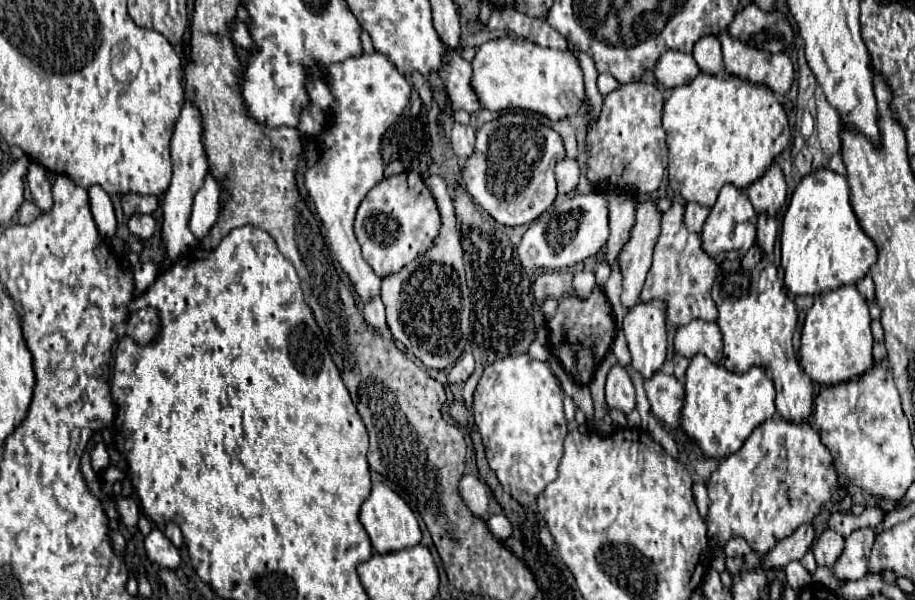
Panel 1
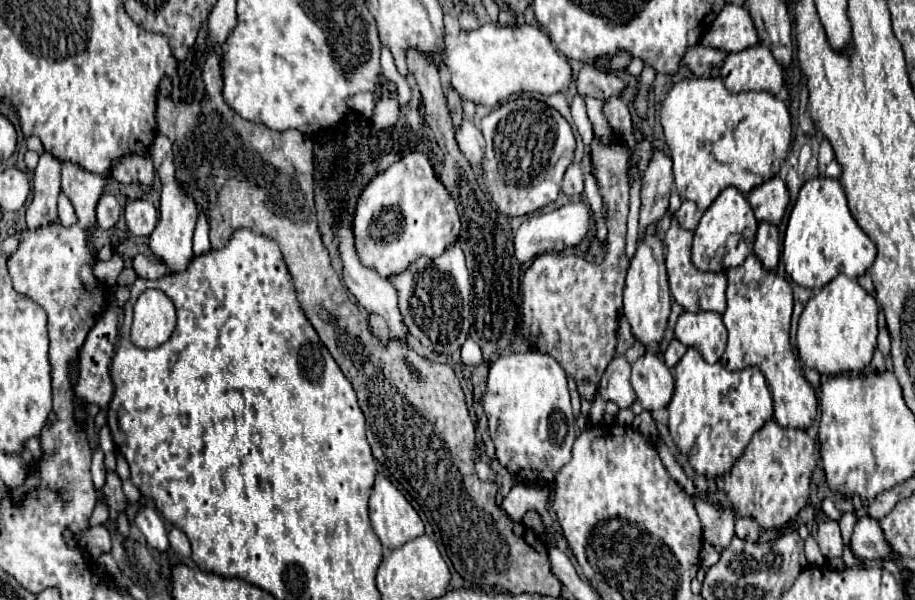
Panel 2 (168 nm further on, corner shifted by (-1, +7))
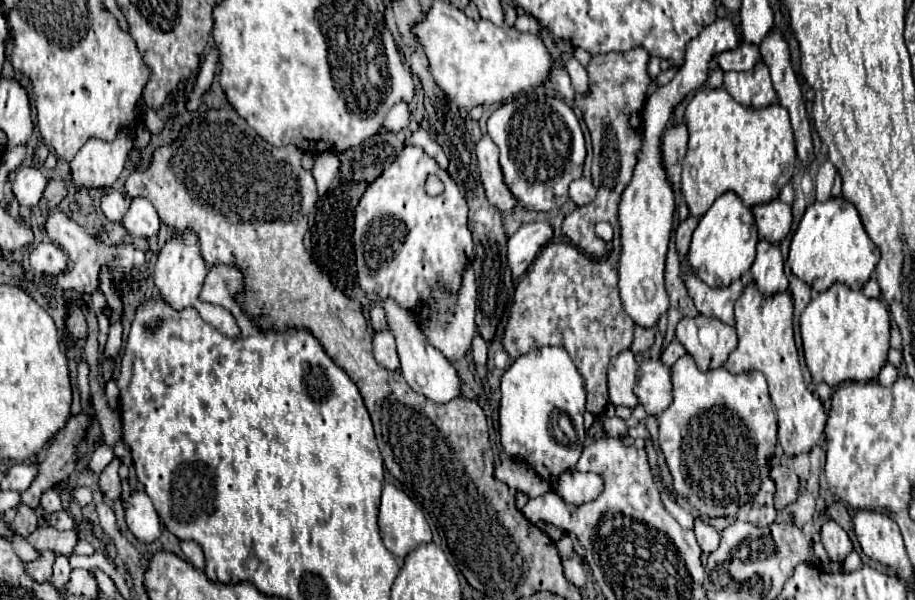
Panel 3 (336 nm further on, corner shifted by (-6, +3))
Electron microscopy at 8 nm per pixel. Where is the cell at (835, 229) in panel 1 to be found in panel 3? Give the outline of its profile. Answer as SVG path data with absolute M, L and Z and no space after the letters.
M829 198L827 202L815 202L815 204L807 206L807 212L801 218L799 228L791 240L791 250L789 250L787 258L793 274L799 276L801 280L805 280L817 292L829 290L835 282L841 282L853 290L861 290L863 284L869 280L871 272L875 270L877 262L879 262L879 248L869 240L863 224L861 224L861 218L857 214L857 208L851 202L847 202L845 198Z

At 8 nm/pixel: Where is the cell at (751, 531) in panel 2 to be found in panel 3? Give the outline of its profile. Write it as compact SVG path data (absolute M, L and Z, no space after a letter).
M764 505L759 508L752 507L749 512L748 521L757 526L765 526L771 524L775 520L777 510L773 505Z

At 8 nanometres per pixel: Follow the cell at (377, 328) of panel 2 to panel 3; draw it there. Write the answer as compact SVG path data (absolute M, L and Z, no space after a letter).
M377 332L375 334L375 338L373 338L373 356L387 370L397 370L399 368L397 346L393 344L393 334L391 332Z

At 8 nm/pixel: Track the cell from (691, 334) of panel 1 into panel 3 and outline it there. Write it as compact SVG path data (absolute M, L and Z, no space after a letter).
M681 318L677 324L677 340L691 354L701 372L723 366L737 346L735 328L717 318Z

